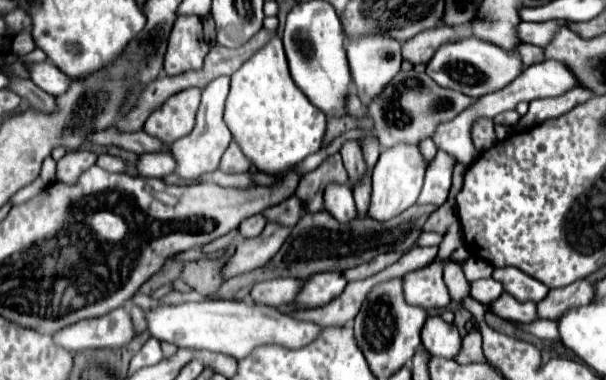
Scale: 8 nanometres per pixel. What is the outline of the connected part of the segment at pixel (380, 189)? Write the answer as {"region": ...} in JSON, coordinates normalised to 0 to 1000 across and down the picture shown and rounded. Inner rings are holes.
{"region":[[[653,376],[644,392],[634,392],[627,403],[627,418],[617,439],[614,461],[614,534],[611,534],[611,566],[614,576],[644,576],[657,566],[660,555],[670,555],[680,545],[693,513],[700,461],[703,461],[703,418],[693,397],[690,382],[673,382],[673,376]]]}

